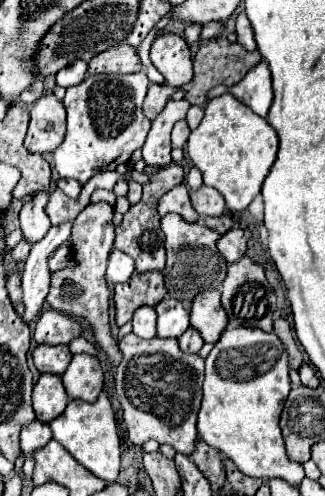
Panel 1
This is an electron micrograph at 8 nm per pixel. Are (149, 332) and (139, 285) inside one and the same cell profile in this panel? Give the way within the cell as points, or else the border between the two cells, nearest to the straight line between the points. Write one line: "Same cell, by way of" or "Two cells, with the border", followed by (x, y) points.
Two cells, with the border (132, 321), (134, 312), (136, 312), (138, 308), (141, 308), (142, 306), (155, 307)

